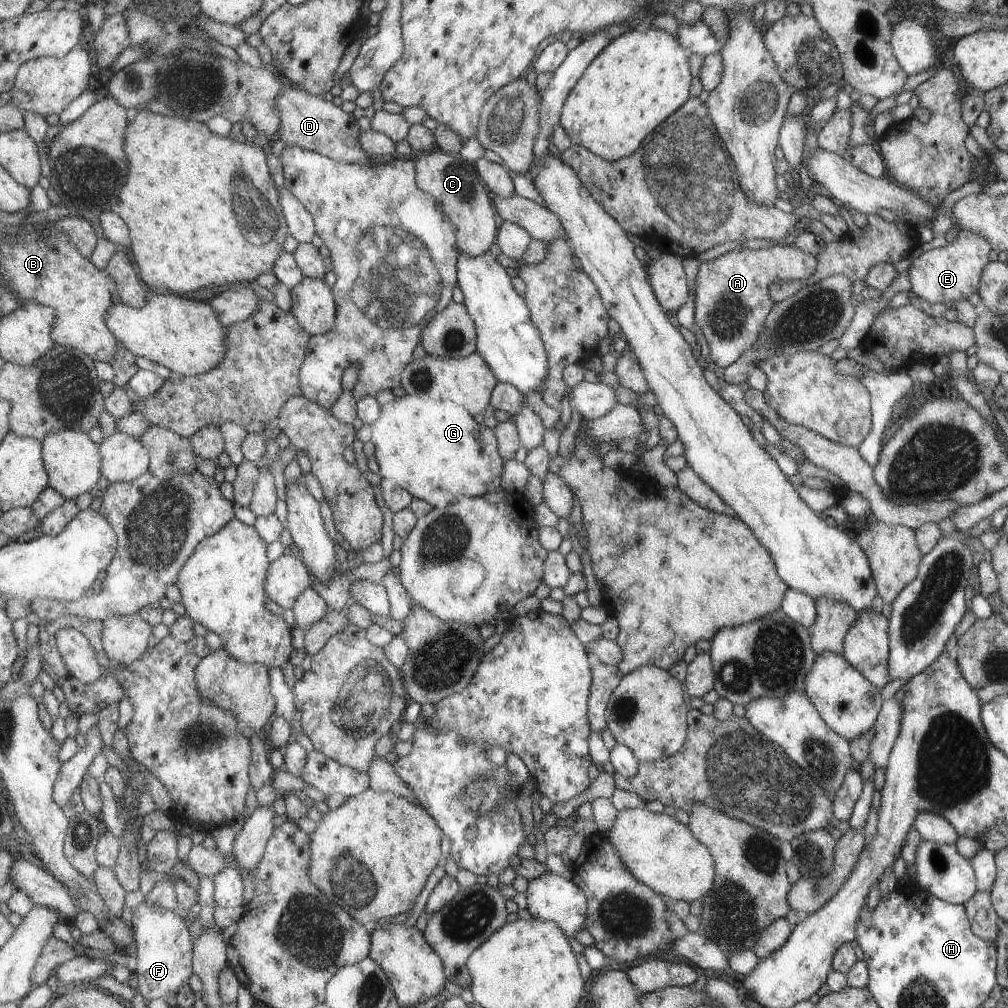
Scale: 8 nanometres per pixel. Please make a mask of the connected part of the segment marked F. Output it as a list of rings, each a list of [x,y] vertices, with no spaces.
[[[142,902],[131,914],[135,940],[139,953],[137,956],[136,976],[138,977],[138,990],[147,1002],[154,998],[170,1000],[176,996],[180,988],[188,984],[192,974],[192,938],[184,922],[160,906],[146,906]]]

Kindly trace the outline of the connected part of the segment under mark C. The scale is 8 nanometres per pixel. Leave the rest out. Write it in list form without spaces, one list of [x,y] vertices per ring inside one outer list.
[[[436,148],[422,154],[415,164],[415,178],[420,190],[430,193],[439,206],[443,207],[444,214],[451,219],[458,239],[459,252],[471,255],[472,258],[487,253],[498,234],[498,226],[494,220],[496,210],[492,206],[490,192],[480,180],[475,162]]]

